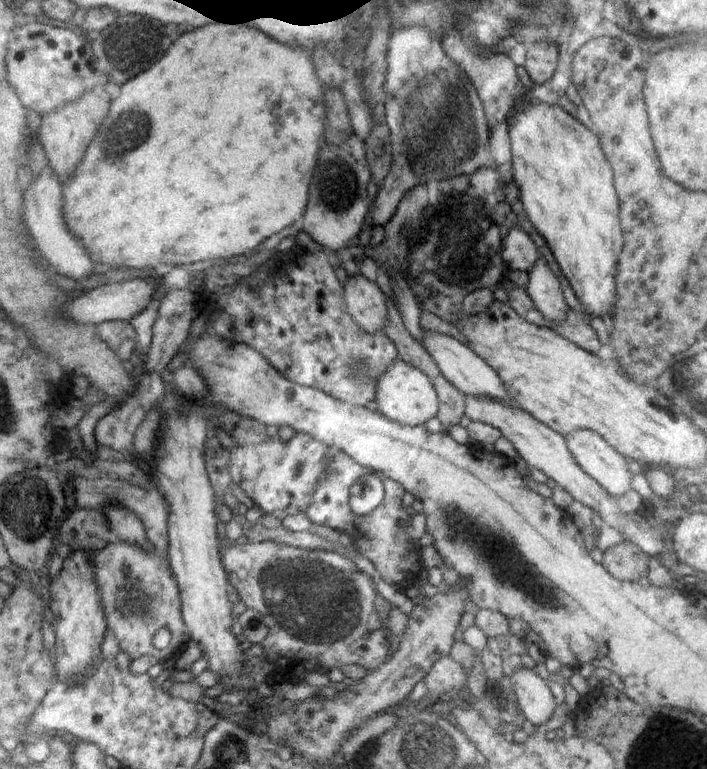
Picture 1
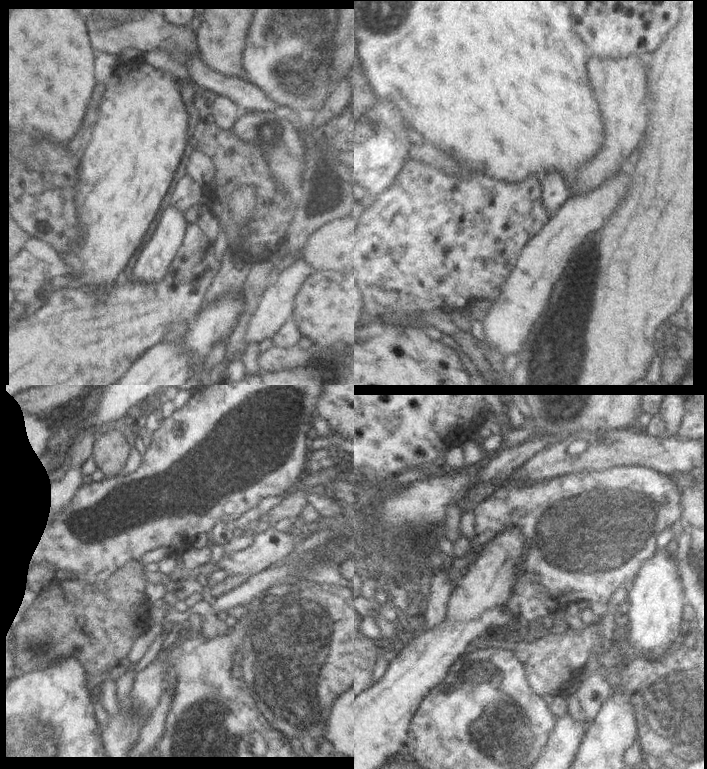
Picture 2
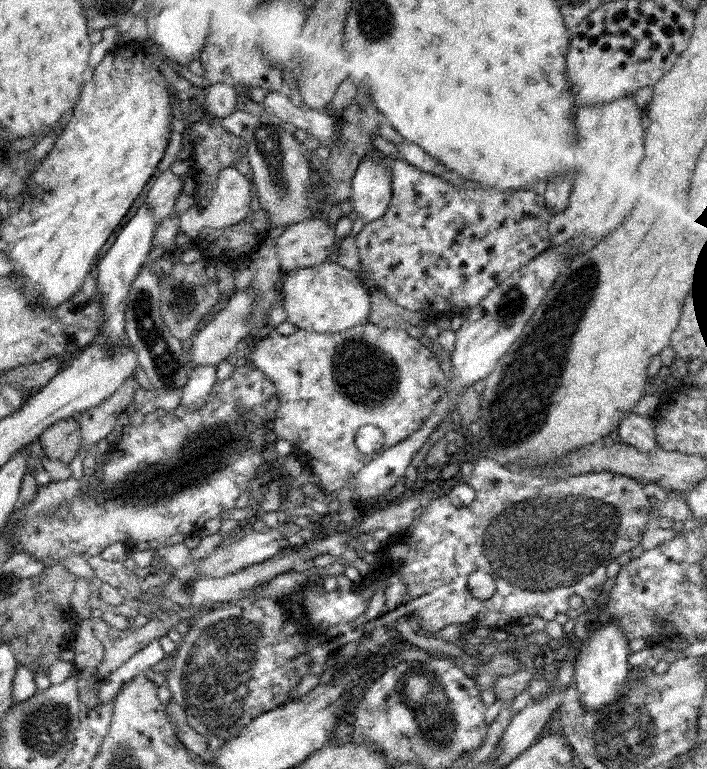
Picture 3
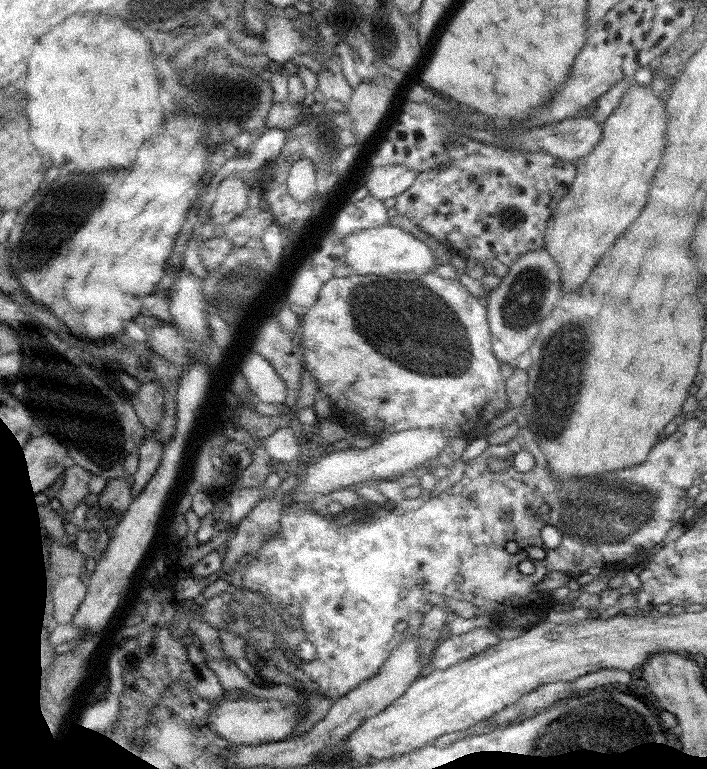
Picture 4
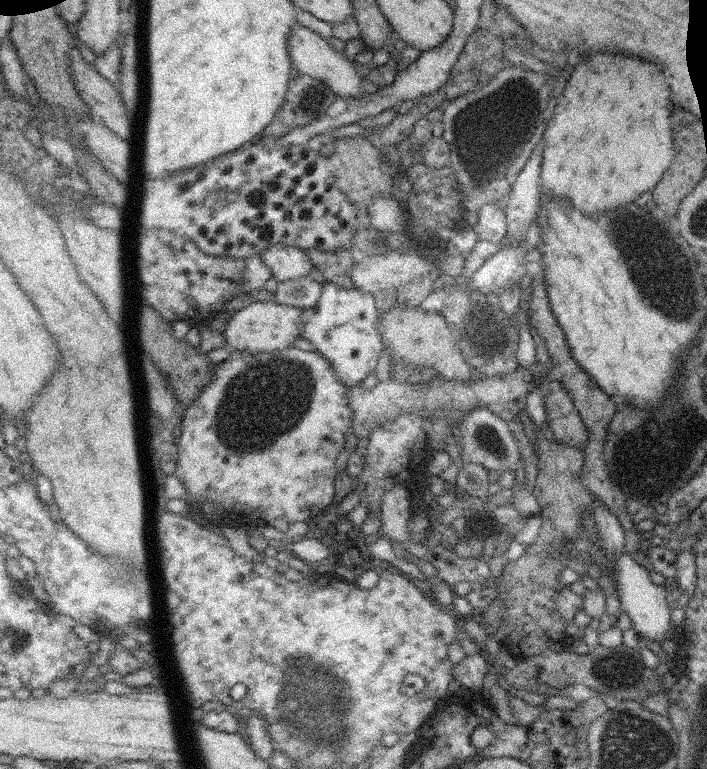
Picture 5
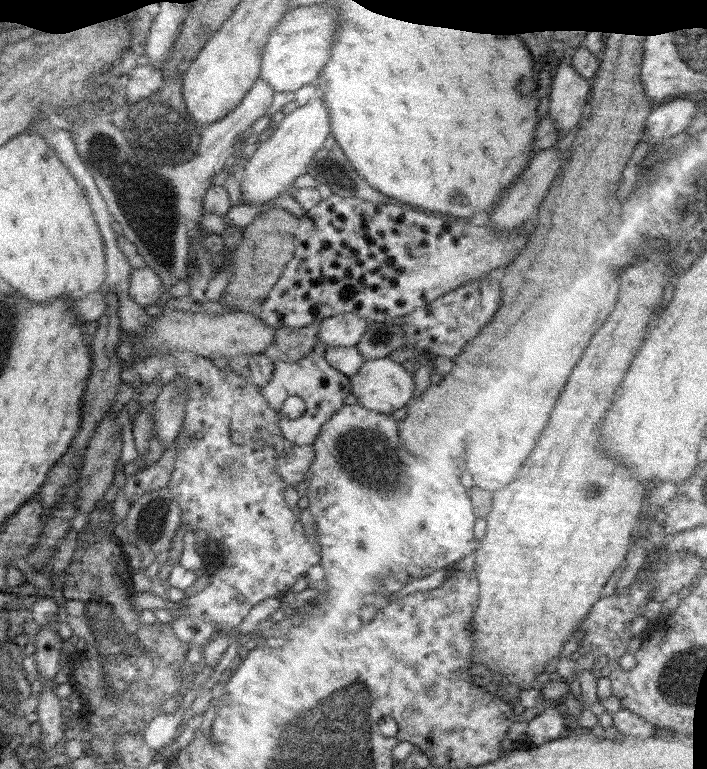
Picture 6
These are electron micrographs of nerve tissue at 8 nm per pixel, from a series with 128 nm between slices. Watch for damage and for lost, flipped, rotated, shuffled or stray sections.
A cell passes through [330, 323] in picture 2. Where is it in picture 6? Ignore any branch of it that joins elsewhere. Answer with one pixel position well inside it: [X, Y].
[384, 387]

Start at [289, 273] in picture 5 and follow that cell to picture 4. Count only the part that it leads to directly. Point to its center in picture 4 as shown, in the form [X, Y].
[387, 183]

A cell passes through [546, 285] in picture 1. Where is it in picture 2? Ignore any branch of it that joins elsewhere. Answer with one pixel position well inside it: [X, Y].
[156, 258]

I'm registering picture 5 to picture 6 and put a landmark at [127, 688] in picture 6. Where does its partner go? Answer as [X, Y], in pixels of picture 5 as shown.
[534, 622]

